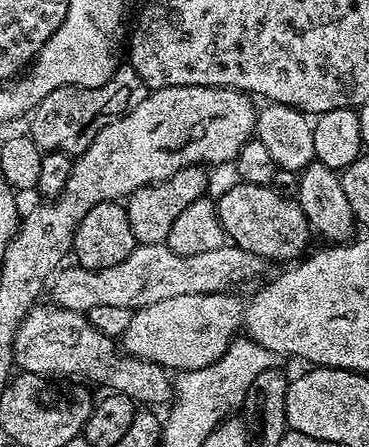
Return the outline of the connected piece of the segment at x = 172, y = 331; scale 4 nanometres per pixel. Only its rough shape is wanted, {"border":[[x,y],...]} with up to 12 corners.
{"border":[[223,292],[133,311],[123,351],[193,372],[227,352],[240,304]]}

